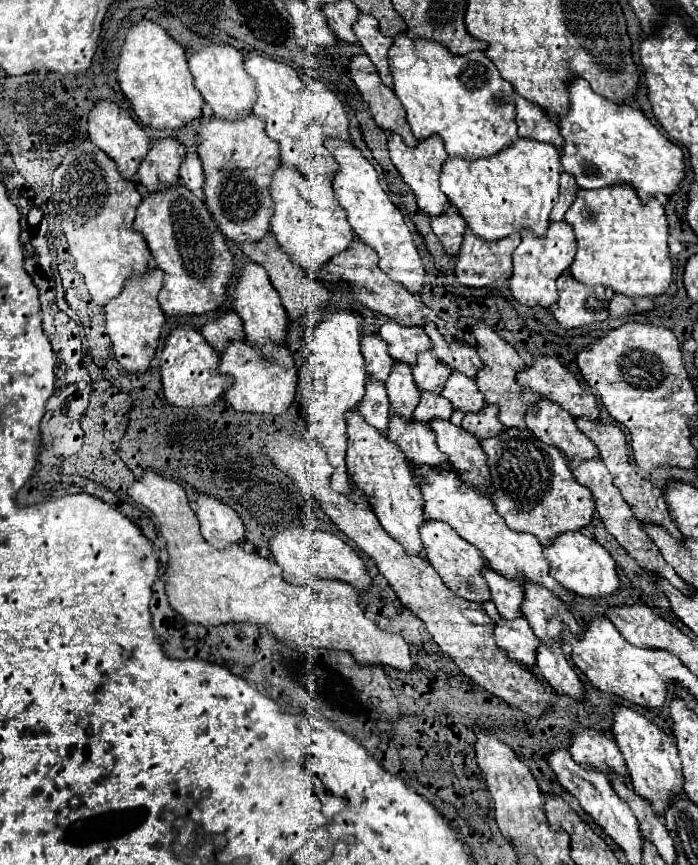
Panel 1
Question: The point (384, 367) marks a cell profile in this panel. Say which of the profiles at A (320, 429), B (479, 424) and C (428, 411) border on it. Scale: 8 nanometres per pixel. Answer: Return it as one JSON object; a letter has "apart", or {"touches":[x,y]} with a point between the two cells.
{"A":{"touches":[363,358]},"B":"apart","C":"apart"}

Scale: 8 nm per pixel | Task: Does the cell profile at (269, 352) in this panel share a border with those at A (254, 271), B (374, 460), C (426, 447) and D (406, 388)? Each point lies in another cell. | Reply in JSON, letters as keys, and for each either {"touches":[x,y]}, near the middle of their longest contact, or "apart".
{"A":{"touches":[264,344]},"B":"apart","C":"apart","D":"apart"}

